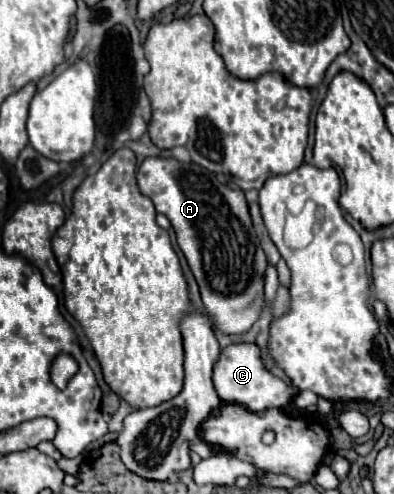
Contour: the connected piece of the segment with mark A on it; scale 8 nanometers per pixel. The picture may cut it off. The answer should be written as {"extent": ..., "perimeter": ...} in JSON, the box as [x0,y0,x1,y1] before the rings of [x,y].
{"extent":[137,158,267,334],"perimeter":[[[145,158],[137,170],[139,190],[151,198],[157,212],[165,214],[175,230],[177,244],[187,258],[187,264],[197,278],[203,306],[213,318],[215,328],[225,334],[245,334],[257,320],[263,310],[263,280],[267,270],[267,258],[259,244],[259,238],[253,234],[251,214],[247,200],[241,190],[231,190],[221,184],[217,176],[195,162],[179,162],[175,158]]]}

